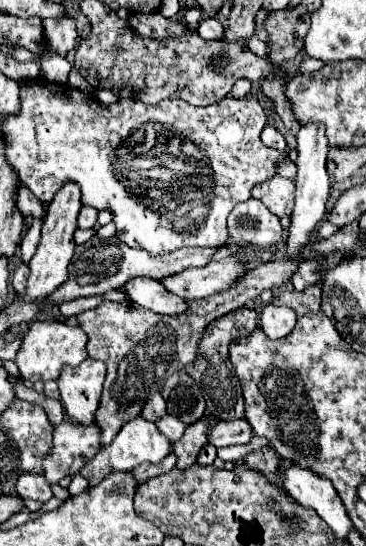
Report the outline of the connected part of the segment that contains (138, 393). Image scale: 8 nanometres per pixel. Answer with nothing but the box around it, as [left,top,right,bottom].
[77,254,309,446]

